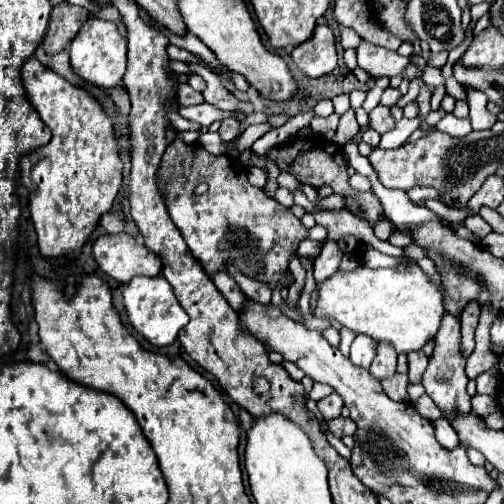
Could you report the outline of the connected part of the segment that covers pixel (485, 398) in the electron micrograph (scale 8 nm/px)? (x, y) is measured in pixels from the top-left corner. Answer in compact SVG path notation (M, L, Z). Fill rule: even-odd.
M476 393L472 397L472 413L478 415L480 419L484 419L484 417L496 413L496 411L500 411L500 407L498 407L498 399L494 399L494 395Z

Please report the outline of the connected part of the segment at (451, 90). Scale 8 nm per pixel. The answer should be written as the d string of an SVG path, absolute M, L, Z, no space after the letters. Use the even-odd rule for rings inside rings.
M448 77L448 81L446 81L446 93L452 95L454 99L464 99L464 101L466 101L466 97L468 97L466 89L464 89L454 77Z

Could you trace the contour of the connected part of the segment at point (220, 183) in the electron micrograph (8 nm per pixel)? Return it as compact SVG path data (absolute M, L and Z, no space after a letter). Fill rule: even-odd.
M172 143L162 157L156 181L174 225L180 229L192 255L202 263L206 273L222 271L224 263L232 259L240 271L274 287L288 269L290 255L306 237L308 229L290 209L268 197L264 189L248 183L248 169L244 169L236 157L214 157L198 143ZM198 183L206 183L208 191L192 195Z

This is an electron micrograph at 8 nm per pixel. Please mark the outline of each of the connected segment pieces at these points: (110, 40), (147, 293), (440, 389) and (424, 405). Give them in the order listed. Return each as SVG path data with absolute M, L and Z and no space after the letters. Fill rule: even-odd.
M90 17L76 37L70 41L70 65L76 75L80 75L86 83L96 87L116 87L120 85L126 73L126 39L120 35L116 23L104 21L98 17Z
M162 275L134 277L124 289L124 307L128 311L132 327L156 347L164 347L164 345L174 343L174 339L178 337L178 331L188 323L186 311L182 309L170 283Z
M444 311L442 315L442 323L440 329L436 333L436 347L434 347L434 355L422 375L422 385L426 389L426 393L434 399L434 403L446 413L446 415L468 415L470 413L470 395L466 393L466 383L468 377L464 373L464 363L466 359L460 353L460 321Z
M422 395L422 397L414 403L414 407L416 407L426 419L430 419L432 423L436 423L436 421L442 417L442 411L438 411L438 407L434 407L434 403L432 403L432 399L430 399L428 395Z

